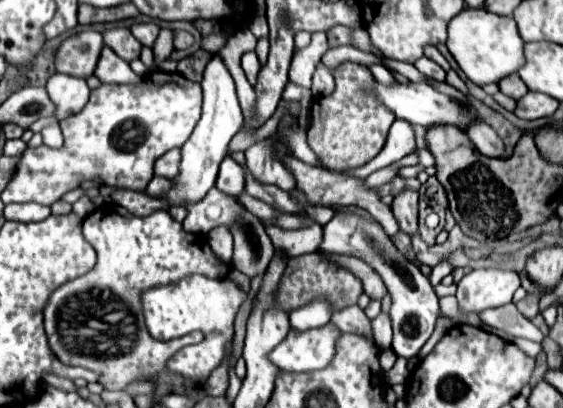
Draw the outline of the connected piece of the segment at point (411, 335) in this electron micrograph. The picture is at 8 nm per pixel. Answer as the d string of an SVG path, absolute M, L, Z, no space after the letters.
M336 211L336 217L328 225L324 225L324 237L322 237L318 251L360 257L380 273L382 281L386 283L388 293L392 295L392 307L390 307L392 329L394 329L392 349L396 351L398 357L404 357L404 359L416 357L418 351L422 349L422 345L434 333L434 327L436 327L436 321L440 315L440 303L438 303L438 297L436 297L432 285L428 283L428 279L420 273L420 269L412 261L408 261L394 247L392 239L386 235L386 231L378 223L368 223L354 213Z

